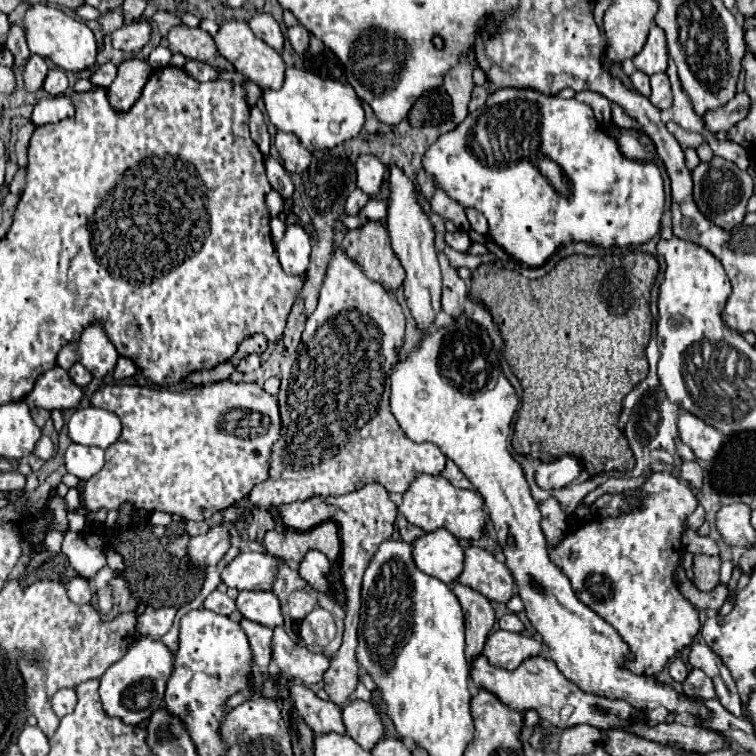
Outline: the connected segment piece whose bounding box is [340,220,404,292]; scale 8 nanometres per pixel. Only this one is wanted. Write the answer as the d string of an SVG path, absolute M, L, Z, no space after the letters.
M370 220L360 228L360 232L348 232L340 250L352 258L370 280L382 284L388 292L402 286L404 268L390 246L386 228L380 222Z

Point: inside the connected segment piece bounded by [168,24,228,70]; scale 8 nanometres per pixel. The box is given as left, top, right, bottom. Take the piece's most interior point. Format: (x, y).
(194, 43)

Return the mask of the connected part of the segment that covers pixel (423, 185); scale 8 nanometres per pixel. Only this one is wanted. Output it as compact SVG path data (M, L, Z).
M420 170L420 172L418 172L418 176L416 176L416 184L418 184L420 192L424 194L424 198L426 198L426 200L430 200L430 198L432 198L432 194L434 194L434 190L436 190L432 176L430 176L430 174L426 174L424 170Z

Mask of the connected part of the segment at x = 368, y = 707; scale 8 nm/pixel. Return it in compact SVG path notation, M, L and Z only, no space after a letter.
M350 700L342 708L342 720L346 726L346 732L364 748L372 750L372 746L382 740L384 728L380 722L378 712L370 702L364 700Z

